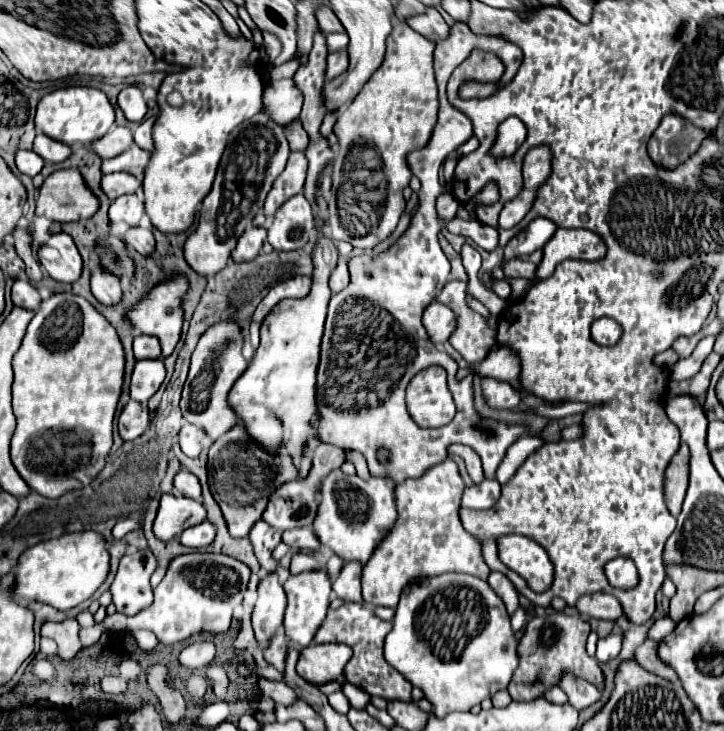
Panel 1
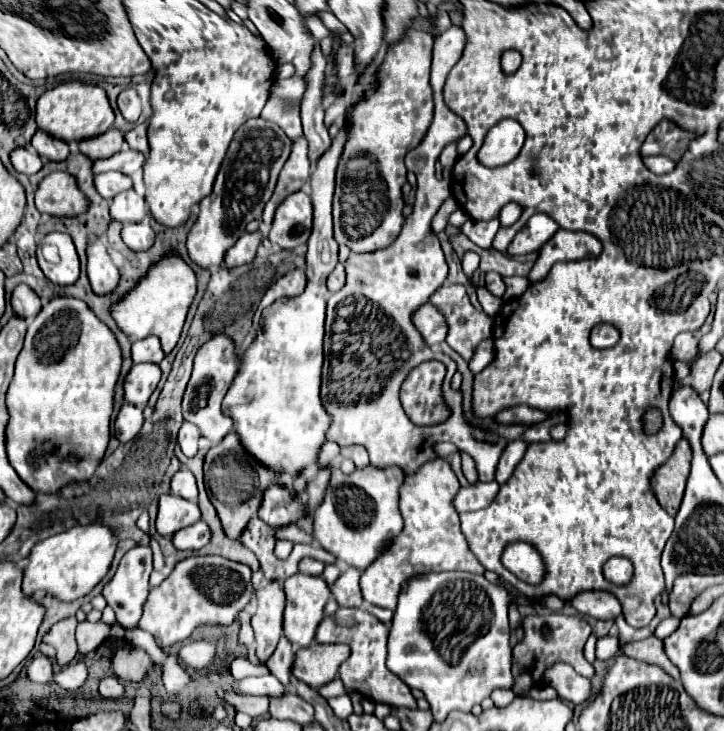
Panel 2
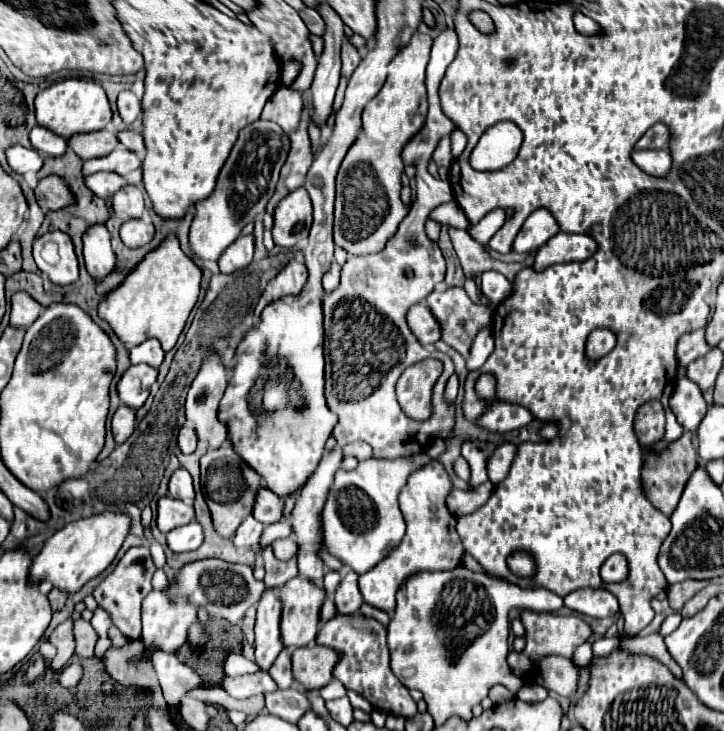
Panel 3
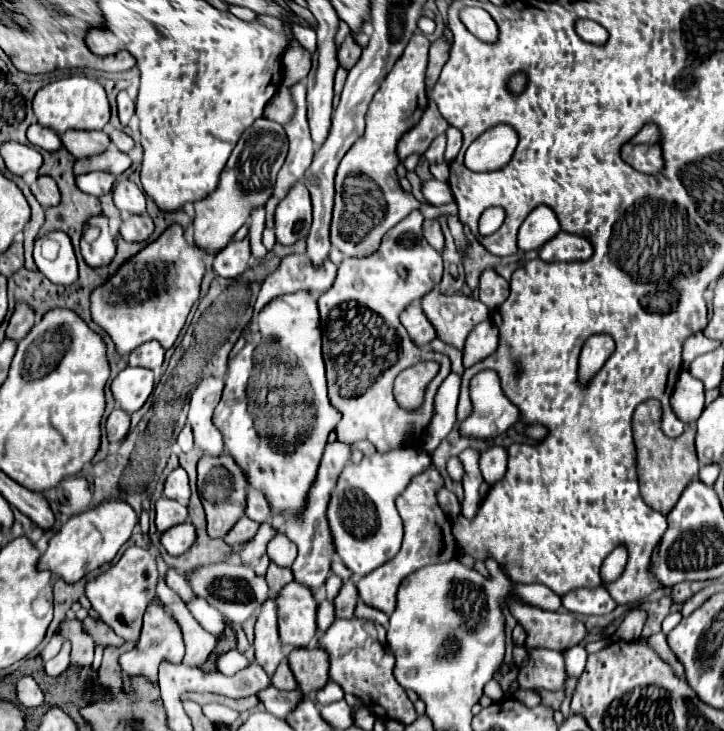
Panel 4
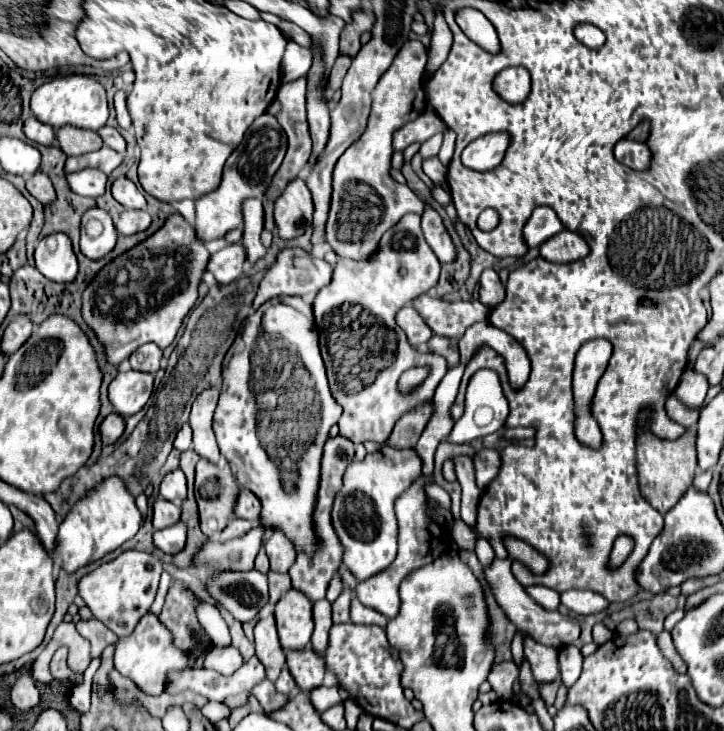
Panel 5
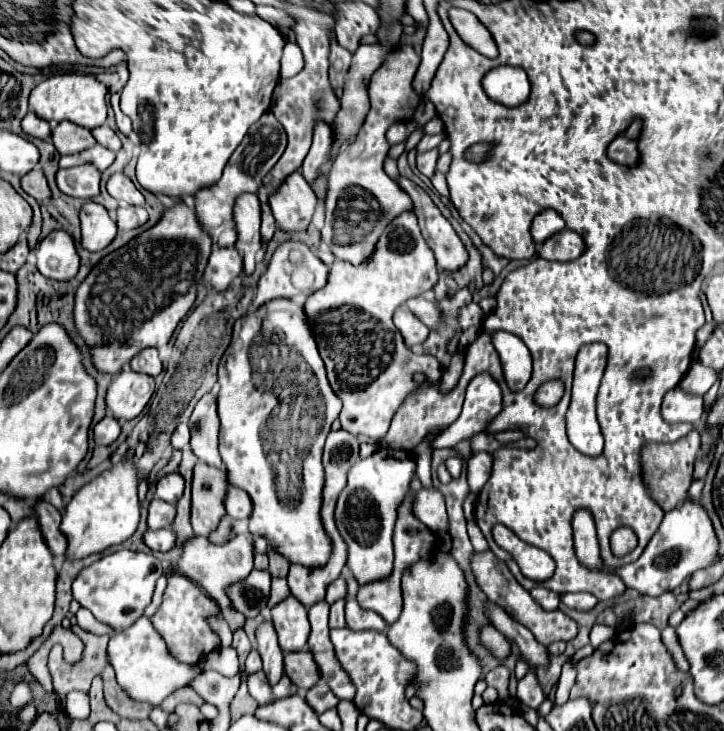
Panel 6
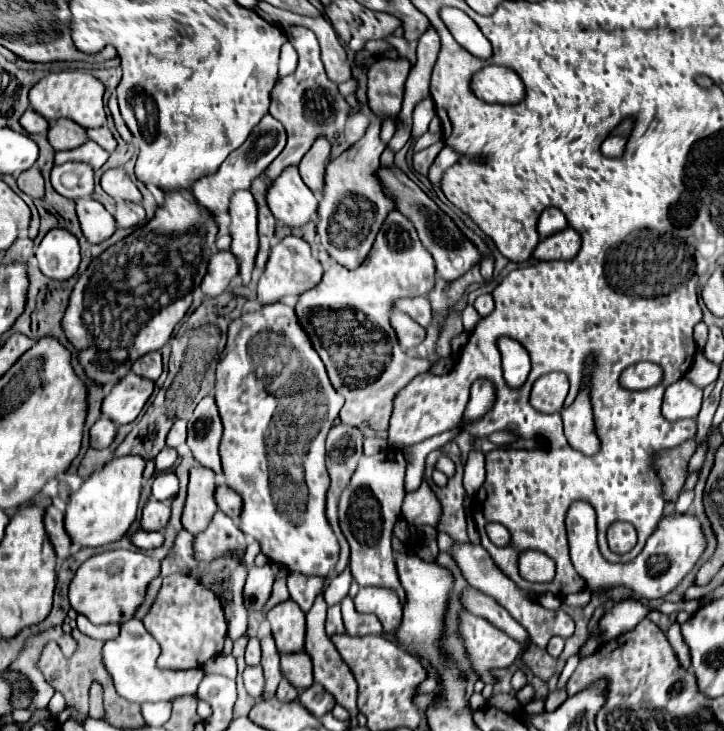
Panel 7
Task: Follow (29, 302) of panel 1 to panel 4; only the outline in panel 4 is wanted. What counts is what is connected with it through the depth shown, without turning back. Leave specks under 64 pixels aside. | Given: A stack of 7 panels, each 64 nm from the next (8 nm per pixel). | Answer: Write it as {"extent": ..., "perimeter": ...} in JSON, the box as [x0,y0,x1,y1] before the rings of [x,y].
{"extent":[6,304,36,342],"perimeter":[[[16,304],[16,310],[10,318],[10,324],[6,328],[6,338],[12,338],[14,342],[20,342],[28,330],[32,330],[32,326],[36,324],[36,314],[30,306],[26,304]]]}

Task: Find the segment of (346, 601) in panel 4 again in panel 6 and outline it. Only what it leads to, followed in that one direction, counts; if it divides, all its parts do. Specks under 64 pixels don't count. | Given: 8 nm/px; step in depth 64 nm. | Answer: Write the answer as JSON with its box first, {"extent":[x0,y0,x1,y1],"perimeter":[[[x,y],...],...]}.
{"extent":[330,600,344,628],"perimeter":[[[338,600],[330,606],[330,628],[344,628],[344,600]]]}

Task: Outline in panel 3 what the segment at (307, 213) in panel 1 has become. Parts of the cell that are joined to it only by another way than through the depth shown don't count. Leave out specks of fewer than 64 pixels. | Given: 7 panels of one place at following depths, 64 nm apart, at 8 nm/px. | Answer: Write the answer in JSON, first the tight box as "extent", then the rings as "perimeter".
{"extent":[272,186,312,248],"perimeter":[[[300,186],[288,194],[274,212],[272,236],[278,246],[292,248],[308,238],[312,224],[312,204],[308,192]]]}

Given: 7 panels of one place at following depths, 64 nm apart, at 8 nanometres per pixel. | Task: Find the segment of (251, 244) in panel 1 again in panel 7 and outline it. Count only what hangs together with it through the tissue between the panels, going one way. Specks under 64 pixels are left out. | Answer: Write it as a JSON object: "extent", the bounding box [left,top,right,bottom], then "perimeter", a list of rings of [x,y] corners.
{"extent":[200,252,238,298],"perimeter":[[[232,252],[212,254],[210,264],[208,264],[208,272],[200,284],[202,294],[208,298],[220,296],[228,288],[234,274],[238,274],[238,262]]]}

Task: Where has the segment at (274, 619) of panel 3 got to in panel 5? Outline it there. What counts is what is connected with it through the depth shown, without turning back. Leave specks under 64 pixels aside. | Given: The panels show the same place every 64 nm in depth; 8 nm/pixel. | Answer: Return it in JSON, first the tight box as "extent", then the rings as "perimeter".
{"extent":[254,616,286,682],"perimeter":[[[274,616],[258,620],[258,624],[254,626],[254,638],[256,638],[256,656],[264,664],[268,680],[276,682],[286,664],[286,658],[284,658],[284,650],[282,650],[280,642],[278,642]]]}

